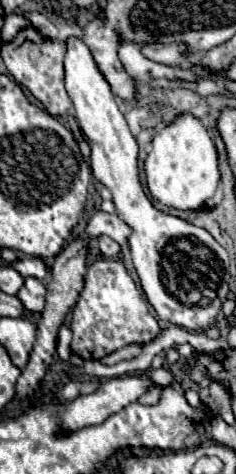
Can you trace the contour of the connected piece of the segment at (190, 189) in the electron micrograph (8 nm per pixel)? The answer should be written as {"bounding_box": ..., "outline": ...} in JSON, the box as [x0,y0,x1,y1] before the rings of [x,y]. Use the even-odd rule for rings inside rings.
{"bounding_box":[145,116,217,210],"outline":[[[179,116],[153,138],[153,150],[145,160],[145,178],[151,196],[163,206],[177,210],[199,210],[217,190],[217,150],[209,132],[193,116]]]}

